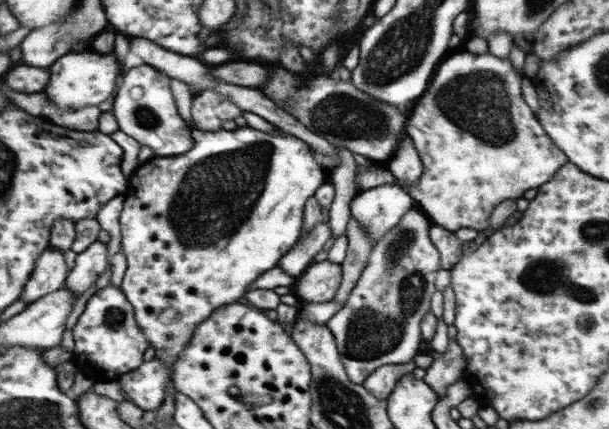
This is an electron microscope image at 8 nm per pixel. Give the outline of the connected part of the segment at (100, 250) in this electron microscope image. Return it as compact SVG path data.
M95 241L95 244L77 256L76 266L70 271L65 287L73 290L77 299L81 298L95 286L95 280L105 272L107 266L107 244Z

